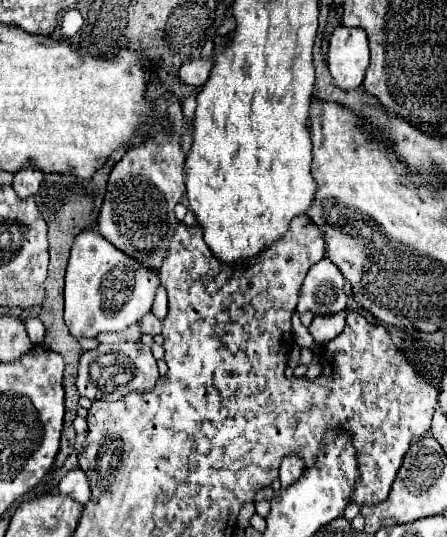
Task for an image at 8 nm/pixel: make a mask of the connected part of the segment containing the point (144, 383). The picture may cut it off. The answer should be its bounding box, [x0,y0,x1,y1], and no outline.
[77,343,159,401]

